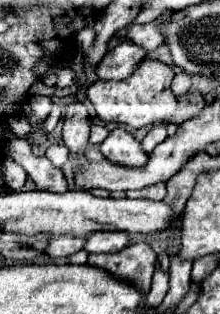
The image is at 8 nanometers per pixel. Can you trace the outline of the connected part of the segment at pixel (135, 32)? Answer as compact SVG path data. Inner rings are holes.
M156 20L150 22L150 24L136 24L134 22L134 24L128 26L126 40L134 42L134 44L140 44L144 50L154 50L164 42L164 38L162 38L162 34L156 26L158 26Z

